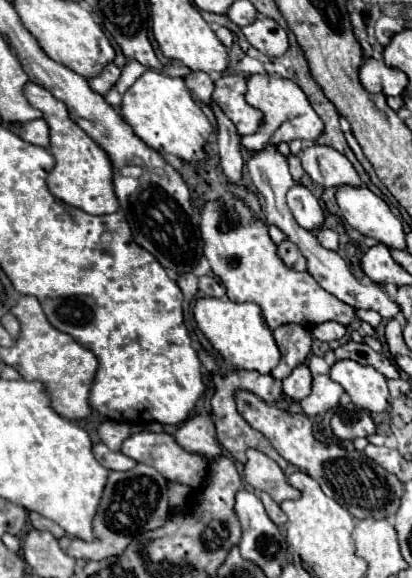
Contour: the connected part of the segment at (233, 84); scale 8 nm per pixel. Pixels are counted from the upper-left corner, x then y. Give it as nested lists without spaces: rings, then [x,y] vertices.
[[[223,74],[215,80],[213,102],[229,116],[235,124],[237,134],[255,134],[257,128],[263,124],[261,110],[249,106],[245,102],[247,92],[247,76],[241,74]]]

